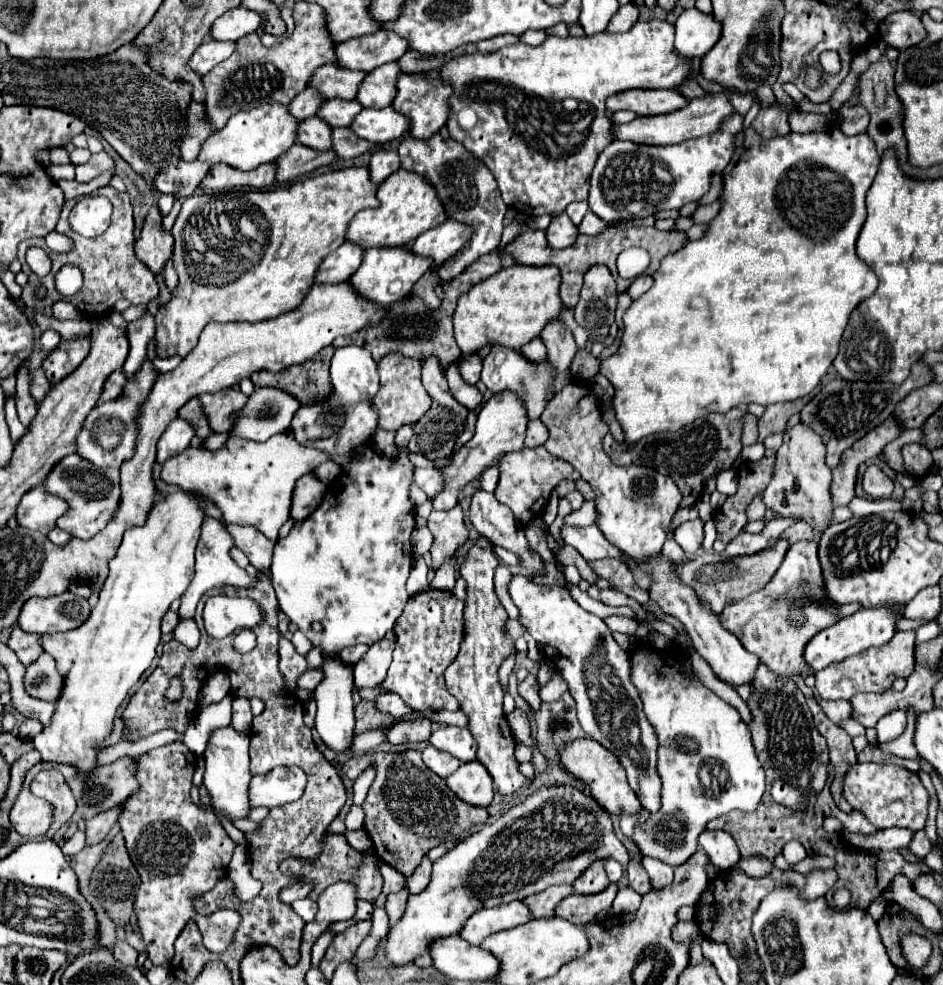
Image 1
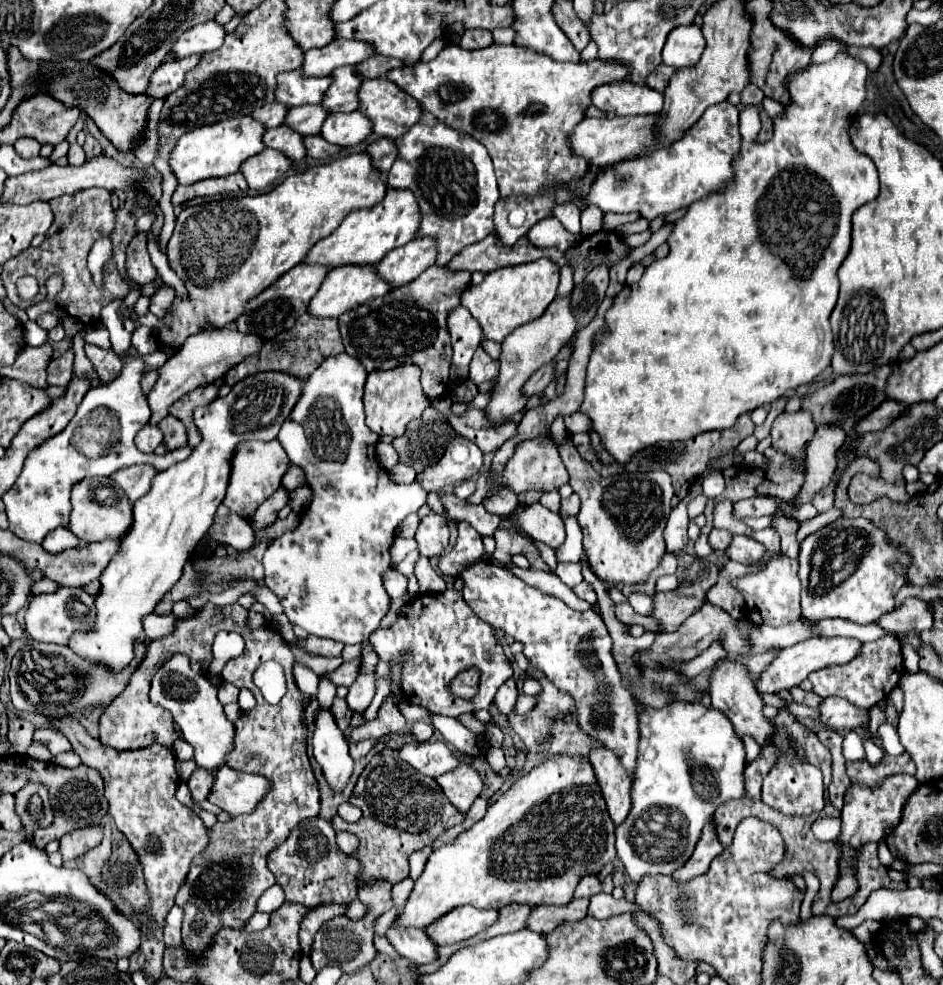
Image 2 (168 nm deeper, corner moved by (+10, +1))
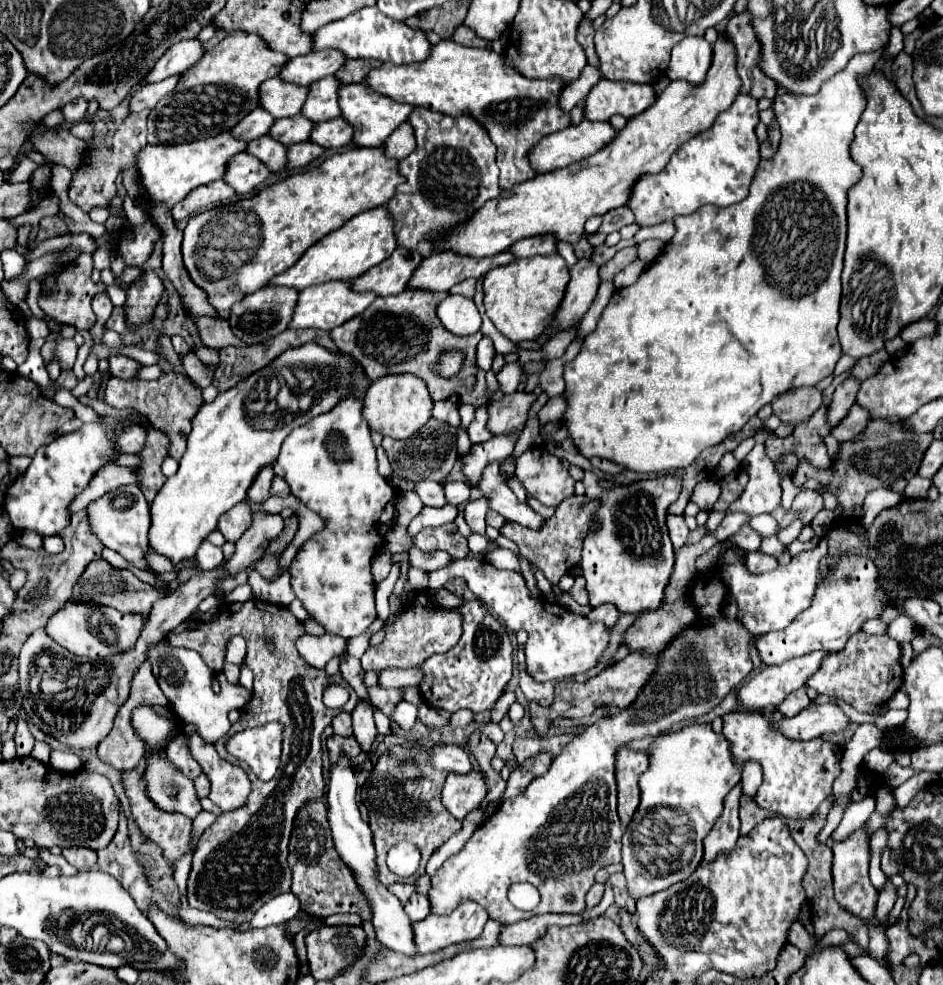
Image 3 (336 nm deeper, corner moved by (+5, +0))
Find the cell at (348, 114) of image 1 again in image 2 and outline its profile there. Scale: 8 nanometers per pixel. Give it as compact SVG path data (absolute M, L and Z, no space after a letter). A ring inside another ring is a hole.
M295 106L287 114L287 124L295 126L295 130L299 130L299 134L303 136L311 136L321 132L321 126L327 116L329 110L325 106Z

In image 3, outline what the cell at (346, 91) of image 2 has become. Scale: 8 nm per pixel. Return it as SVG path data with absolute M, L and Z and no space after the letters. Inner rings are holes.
M324 77L308 87L308 97L302 107L302 115L310 119L312 123L328 121L340 117L338 103L336 103L336 91L340 89L340 83L336 83L336 77Z

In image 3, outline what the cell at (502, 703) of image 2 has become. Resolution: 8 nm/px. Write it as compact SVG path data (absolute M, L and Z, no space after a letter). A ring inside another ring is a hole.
M506 691L506 693L504 693L504 695L494 703L494 707L490 709L490 721L492 721L492 723L500 723L502 717L506 715L508 707L510 707L514 701L516 701L516 699L514 699L514 693Z

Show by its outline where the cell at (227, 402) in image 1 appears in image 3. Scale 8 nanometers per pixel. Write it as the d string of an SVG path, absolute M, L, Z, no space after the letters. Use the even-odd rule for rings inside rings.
M168 371L156 381L124 381L118 377L110 377L108 389L106 389L106 403L116 409L134 409L142 415L148 415L150 423L170 439L168 455L180 461L186 451L186 439L190 435L190 421L204 401L202 401L200 387L188 381L182 373Z

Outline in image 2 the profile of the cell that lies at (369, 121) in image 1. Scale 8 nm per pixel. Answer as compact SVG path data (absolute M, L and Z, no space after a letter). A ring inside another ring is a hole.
M335 112L327 118L327 122L323 124L321 136L337 146L355 146L359 142L363 142L369 134L373 132L371 120L367 120L365 114L349 112Z

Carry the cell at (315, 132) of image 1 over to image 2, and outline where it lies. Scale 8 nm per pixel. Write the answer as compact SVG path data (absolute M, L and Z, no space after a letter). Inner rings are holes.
M287 124L267 130L267 134L263 134L263 142L267 142L267 148L279 150L287 154L291 160L301 160L307 156L307 150L303 146L303 136Z

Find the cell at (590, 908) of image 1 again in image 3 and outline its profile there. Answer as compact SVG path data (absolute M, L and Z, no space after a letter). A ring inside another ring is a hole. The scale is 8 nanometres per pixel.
M536 915L532 919L524 919L514 925L504 925L498 937L498 943L520 947L520 945L532 945L536 939L540 939L548 927L568 927L578 925L582 921L580 915Z

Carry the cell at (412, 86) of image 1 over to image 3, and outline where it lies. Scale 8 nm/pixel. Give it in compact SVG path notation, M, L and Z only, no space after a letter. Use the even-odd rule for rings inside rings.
M356 83L356 85L344 85L338 89L338 105L340 105L340 115L344 121L348 121L354 129L352 141L358 147L380 147L384 145L384 141L388 139L388 135L402 125L404 121L408 121L408 115L412 111L412 105L404 105L404 103L396 103L376 91L372 91L370 87L366 87L364 83Z

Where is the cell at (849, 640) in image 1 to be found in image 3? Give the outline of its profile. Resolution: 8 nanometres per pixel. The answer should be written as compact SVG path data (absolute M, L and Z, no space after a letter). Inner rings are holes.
M812 651L808 655L796 657L796 659L788 659L788 663L782 663L780 667L766 667L762 671L758 671L750 681L746 681L738 691L736 691L736 703L740 711L762 711L768 709L770 705L776 707L780 705L786 695L790 695L792 691L800 689L806 685L806 679L820 667L820 661L826 657L826 651Z

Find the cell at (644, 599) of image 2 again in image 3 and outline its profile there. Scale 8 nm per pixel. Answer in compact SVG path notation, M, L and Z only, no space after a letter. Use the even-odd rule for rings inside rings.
M468 557L450 563L448 567L436 569L428 573L428 589L442 589L446 581L462 577L470 591L476 593L478 601L484 609L496 613L510 631L528 631L528 641L524 645L526 651L526 671L538 681L554 681L568 679L576 673L584 673L598 663L598 657L608 645L608 627L604 623L592 623L586 617L570 613L566 607L558 603L548 603L544 599L532 599L522 575L516 571L502 571L492 567L488 561L480 557Z

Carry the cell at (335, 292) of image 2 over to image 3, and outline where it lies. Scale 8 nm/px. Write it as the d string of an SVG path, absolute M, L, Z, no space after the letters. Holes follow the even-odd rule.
M322 283L320 287L308 287L308 291L300 291L300 295L298 295L294 315L290 321L290 329L314 327L314 329L322 329L322 331L332 331L334 327L360 315L374 299L376 299L376 295L372 295L372 293L352 293L348 283Z

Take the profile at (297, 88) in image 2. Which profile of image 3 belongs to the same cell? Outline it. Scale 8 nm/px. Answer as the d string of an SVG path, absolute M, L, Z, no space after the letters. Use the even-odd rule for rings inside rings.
M278 77L266 79L258 87L260 107L266 109L274 119L296 115L304 105L306 93L308 93L308 87L296 87L294 83L284 83Z

